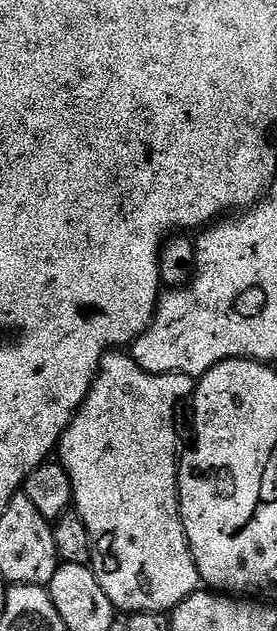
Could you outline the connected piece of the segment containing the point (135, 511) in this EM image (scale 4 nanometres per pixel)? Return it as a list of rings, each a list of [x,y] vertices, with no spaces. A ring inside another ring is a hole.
[[[125,350],[106,352],[87,398],[61,436],[59,463],[67,470],[73,487],[73,508],[91,534],[91,567],[103,594],[111,598],[118,613],[172,613],[202,587],[193,561],[187,534],[181,521],[177,493],[177,407],[195,391],[194,377],[179,374],[151,374],[133,361]]]

